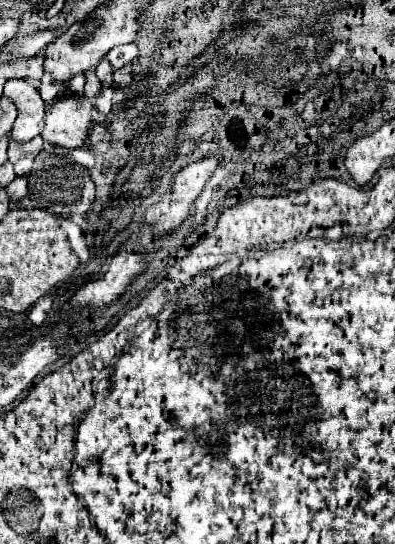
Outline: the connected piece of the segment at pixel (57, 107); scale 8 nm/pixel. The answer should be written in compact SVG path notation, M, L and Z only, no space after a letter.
M66 95L48 105L42 139L66 149L82 149L94 125L92 105L86 95Z

